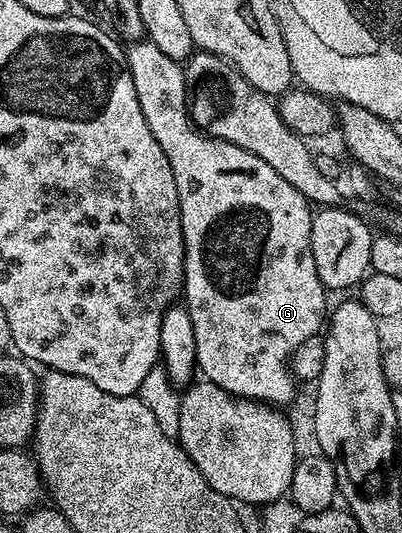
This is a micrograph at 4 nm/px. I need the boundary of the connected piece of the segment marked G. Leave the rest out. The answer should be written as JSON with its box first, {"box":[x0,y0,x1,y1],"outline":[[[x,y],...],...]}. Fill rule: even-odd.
{"box":[125,41,328,405],"outline":[[[150,41],[130,44],[125,58],[133,77],[141,113],[149,121],[157,145],[169,157],[179,194],[179,216],[183,226],[182,298],[193,321],[197,341],[195,361],[202,378],[215,383],[240,399],[253,399],[268,405],[283,405],[295,395],[297,380],[289,366],[291,356],[306,339],[320,334],[328,314],[328,288],[317,277],[311,248],[312,204],[281,173],[269,169],[261,157],[215,139],[200,131],[191,121],[187,101],[187,82],[180,60],[165,57]]]}

